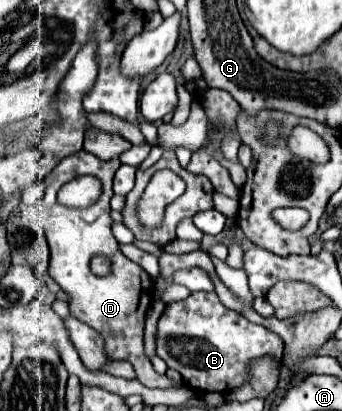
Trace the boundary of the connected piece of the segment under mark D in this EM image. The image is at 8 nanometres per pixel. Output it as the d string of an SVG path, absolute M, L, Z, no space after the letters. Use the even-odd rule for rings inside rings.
M77 151L71 157L65 157L47 177L47 191L41 201L45 205L47 223L45 223L45 235L51 249L51 263L49 263L49 275L53 277L59 287L71 295L71 315L89 327L97 329L105 337L105 351L111 359L125 359L137 369L137 379L143 385L159 385L161 389L175 387L175 383L167 375L159 375L149 357L143 351L143 325L145 315L151 307L151 295L153 295L153 279L145 269L131 259L127 259L119 251L119 243L111 233L111 217L109 217L109 199L113 197L113 175L119 169L121 161L101 161L99 157ZM79 175L93 175L101 179L103 195L97 203L91 207L71 208L57 203L57 191L67 181L79 177ZM93 255L103 255L113 263L113 271L107 277L97 277L89 269L89 261Z

